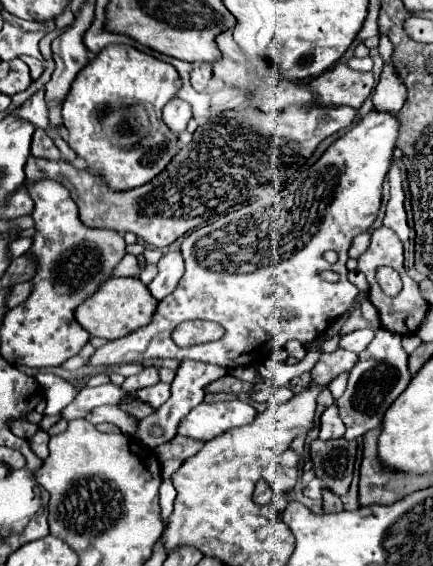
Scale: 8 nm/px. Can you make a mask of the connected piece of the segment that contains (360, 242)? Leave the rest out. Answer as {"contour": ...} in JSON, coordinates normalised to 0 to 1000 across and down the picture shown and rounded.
{"contour":[[[841,410],[841,413],[827,413],[813,428],[813,438],[808,438],[808,456],[827,456],[855,431],[855,410]]]}

